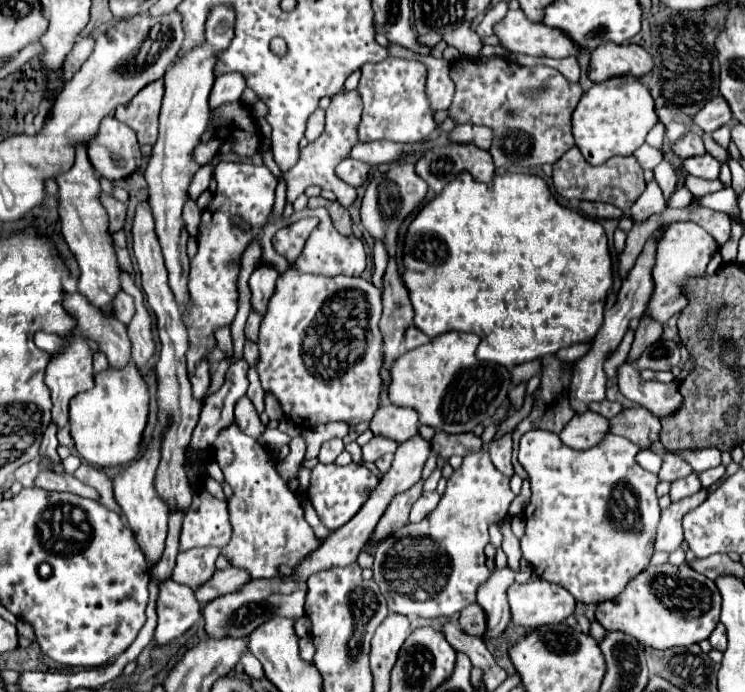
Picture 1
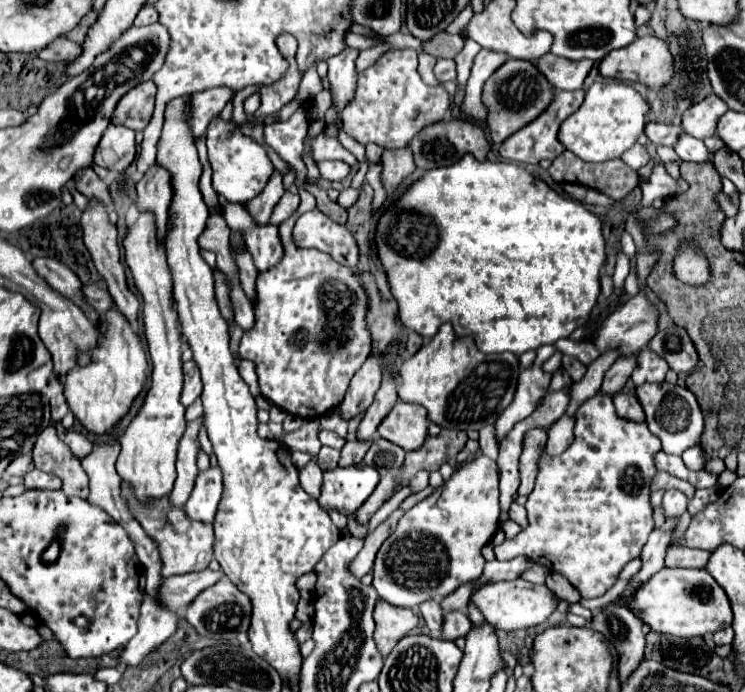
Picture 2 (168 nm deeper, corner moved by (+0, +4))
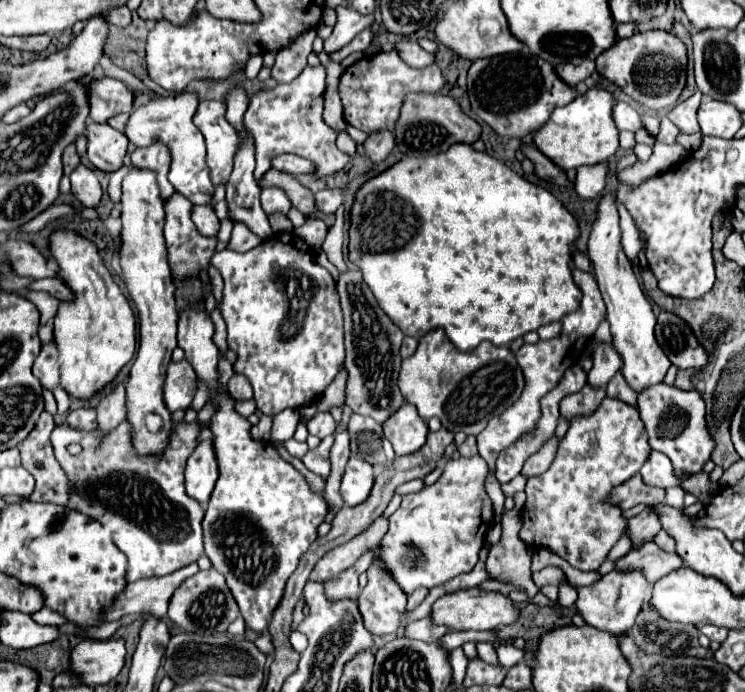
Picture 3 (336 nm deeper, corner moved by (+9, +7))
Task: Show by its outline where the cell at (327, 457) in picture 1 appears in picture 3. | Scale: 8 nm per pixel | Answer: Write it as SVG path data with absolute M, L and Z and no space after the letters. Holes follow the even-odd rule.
M318 412L314 418L308 422L308 432L322 438L322 436L332 436L336 430L336 420L332 418L330 412Z

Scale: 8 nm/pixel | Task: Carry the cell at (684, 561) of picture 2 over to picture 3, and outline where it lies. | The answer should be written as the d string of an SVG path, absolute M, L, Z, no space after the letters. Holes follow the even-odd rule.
M654 542L644 544L638 550L630 550L626 556L618 558L614 564L614 570L618 572L632 572L642 570L644 578L654 584L662 576L666 576L672 570L678 570L682 566L682 560L676 554L662 552Z

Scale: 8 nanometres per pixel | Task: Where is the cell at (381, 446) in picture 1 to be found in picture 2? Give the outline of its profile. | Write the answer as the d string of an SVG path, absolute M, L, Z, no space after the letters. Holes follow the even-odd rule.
M365 439L365 441L347 441L345 447L341 449L341 459L339 459L339 465L341 467L349 467L349 465L357 465L363 461L365 453L369 451L371 447L371 439Z

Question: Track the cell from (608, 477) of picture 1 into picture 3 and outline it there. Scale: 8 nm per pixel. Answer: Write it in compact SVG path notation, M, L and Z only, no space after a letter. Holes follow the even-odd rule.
M606 396L594 414L580 416L570 422L566 438L560 442L552 466L542 476L534 476L526 482L528 500L522 508L520 538L530 546L550 548L578 570L595 571L626 528L622 510L606 504L606 492L610 492L614 484L622 484L622 480L634 476L646 462L648 454L648 434L638 416L638 410L630 404L624 404L622 400Z

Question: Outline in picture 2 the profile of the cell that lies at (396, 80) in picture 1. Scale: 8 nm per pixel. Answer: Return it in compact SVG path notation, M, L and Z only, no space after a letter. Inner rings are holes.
M395 49L381 55L375 65L359 73L355 99L343 109L343 131L357 143L377 143L383 149L403 149L425 127L445 119L449 93L437 85L425 85L417 71L417 51Z

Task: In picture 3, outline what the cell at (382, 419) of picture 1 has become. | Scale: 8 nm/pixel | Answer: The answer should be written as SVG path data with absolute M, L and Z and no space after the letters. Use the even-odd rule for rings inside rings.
M406 402L384 424L384 436L392 442L396 456L406 456L424 446L428 424L418 416L418 410Z

